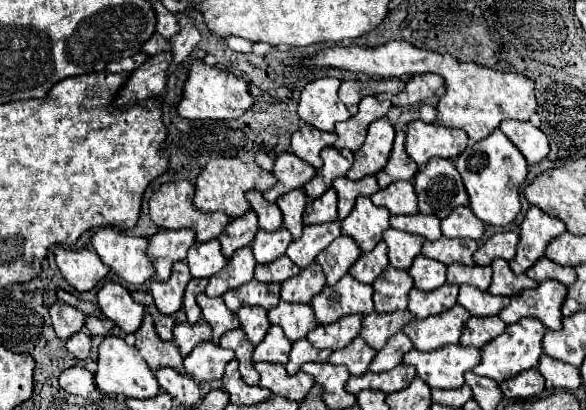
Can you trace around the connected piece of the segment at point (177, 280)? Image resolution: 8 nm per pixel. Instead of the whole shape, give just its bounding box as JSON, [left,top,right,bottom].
[151,261,191,315]

